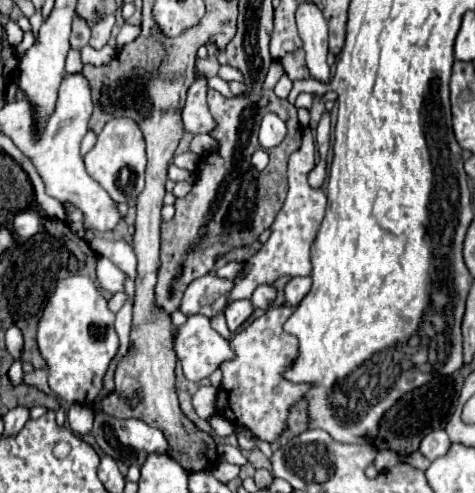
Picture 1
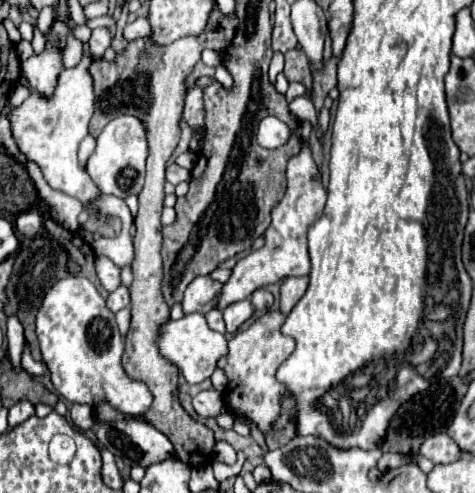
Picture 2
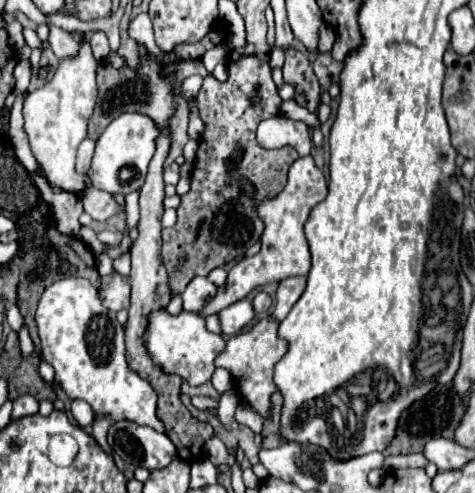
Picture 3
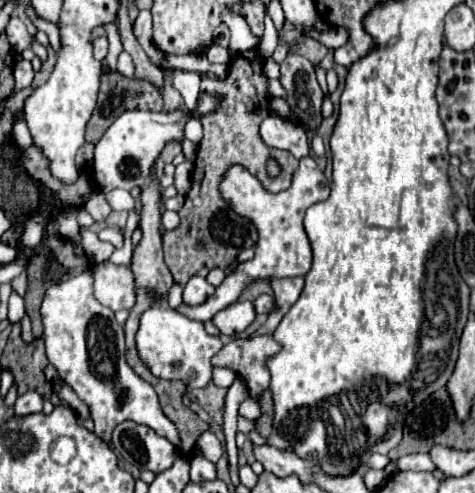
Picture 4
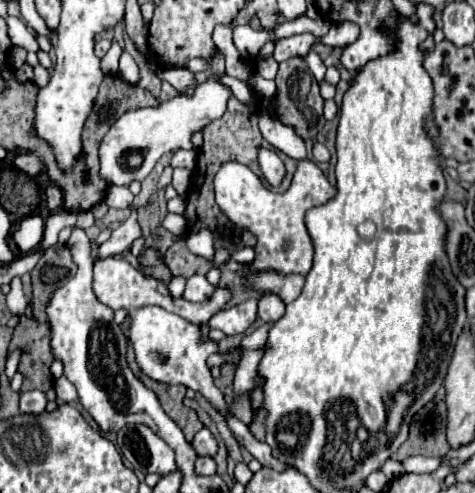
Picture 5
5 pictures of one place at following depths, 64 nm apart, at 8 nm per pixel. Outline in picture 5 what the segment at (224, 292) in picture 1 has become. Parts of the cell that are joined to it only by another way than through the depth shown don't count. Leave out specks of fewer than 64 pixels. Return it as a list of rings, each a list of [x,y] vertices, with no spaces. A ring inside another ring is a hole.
[[[194,276],[194,278],[188,278],[188,282],[186,282],[184,298],[190,302],[204,302],[204,300],[208,300],[208,296],[212,296],[214,290],[216,288],[204,276]]]

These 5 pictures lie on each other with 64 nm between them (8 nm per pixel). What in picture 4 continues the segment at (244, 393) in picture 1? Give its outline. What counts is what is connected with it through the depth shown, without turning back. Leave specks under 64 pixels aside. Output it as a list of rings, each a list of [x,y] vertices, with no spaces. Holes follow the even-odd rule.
[[[260,336],[254,340],[232,340],[212,358],[212,364],[230,368],[240,374],[248,382],[250,398],[258,400],[270,384],[266,360],[278,350],[280,344],[274,342],[272,336]]]

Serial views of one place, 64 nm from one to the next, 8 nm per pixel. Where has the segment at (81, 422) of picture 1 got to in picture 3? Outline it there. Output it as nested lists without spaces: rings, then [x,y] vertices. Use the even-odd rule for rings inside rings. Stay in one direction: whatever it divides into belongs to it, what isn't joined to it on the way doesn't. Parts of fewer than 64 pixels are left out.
[[[73,400],[70,410],[72,410],[72,416],[76,418],[76,422],[78,422],[80,426],[88,426],[88,424],[92,424],[94,414],[92,414],[90,404],[84,400]]]

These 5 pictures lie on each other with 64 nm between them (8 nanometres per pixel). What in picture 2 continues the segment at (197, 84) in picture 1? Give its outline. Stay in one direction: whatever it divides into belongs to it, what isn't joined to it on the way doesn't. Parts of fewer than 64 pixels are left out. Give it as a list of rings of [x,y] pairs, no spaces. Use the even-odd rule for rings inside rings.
[[[188,88],[186,92],[186,106],[184,106],[184,120],[196,128],[198,132],[204,130],[204,102],[202,102],[202,88]]]

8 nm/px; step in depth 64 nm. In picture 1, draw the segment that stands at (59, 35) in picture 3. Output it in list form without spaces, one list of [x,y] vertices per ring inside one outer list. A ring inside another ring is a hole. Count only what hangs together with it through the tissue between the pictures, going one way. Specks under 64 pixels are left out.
[[[72,48],[72,50],[68,52],[68,58],[66,58],[66,72],[68,72],[68,74],[80,72],[82,66],[84,66],[84,64],[82,64],[82,60],[80,60],[80,50]]]

